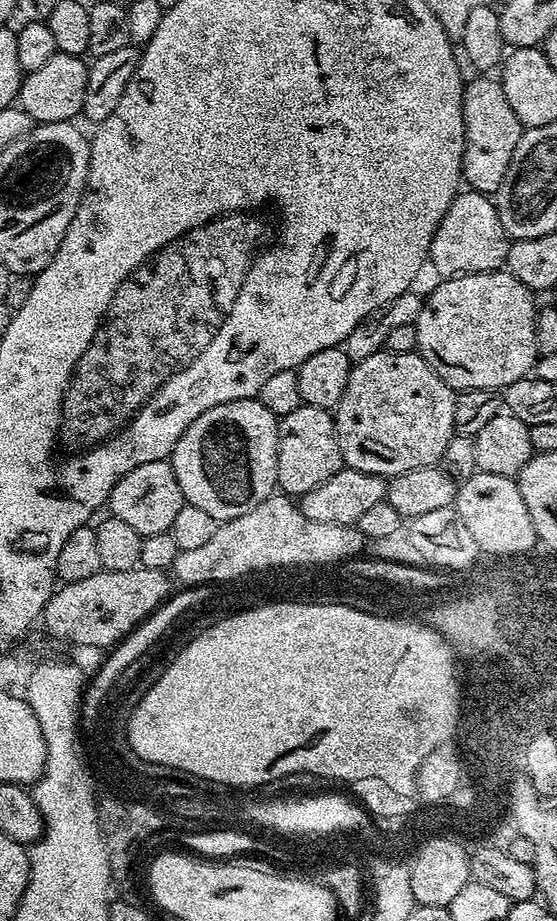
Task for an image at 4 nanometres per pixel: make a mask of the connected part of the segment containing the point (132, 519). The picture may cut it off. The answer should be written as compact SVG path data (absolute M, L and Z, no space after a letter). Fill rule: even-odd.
M159 460L146 462L146 466L134 466L134 470L126 473L108 495L107 507L112 508L111 515L115 519L126 522L130 530L134 530L143 538L167 532L170 522L174 522L178 510L183 508L185 503L169 461Z

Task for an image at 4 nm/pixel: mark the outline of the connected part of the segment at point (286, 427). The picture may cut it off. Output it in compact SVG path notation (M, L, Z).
M296 406L285 416L279 417L276 424L276 484L281 493L289 498L299 498L314 490L334 471L334 444L330 439L330 424L316 406Z

